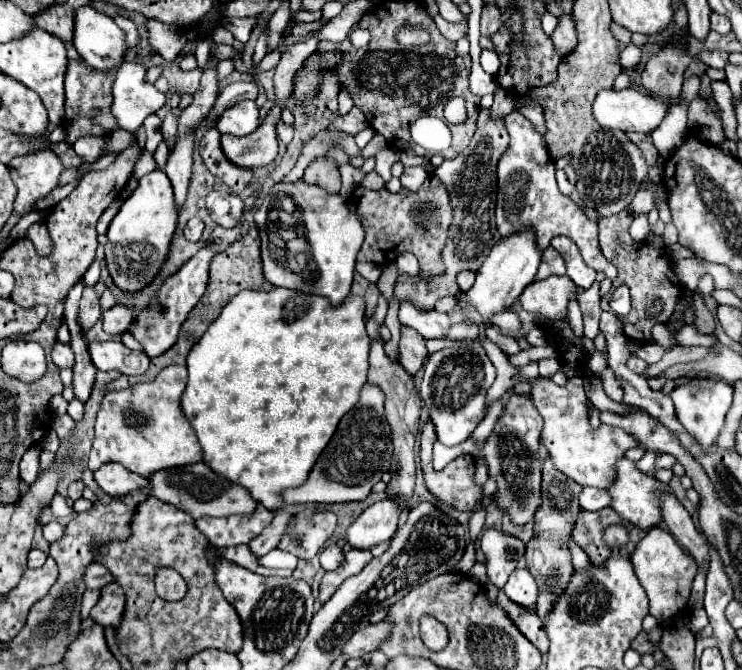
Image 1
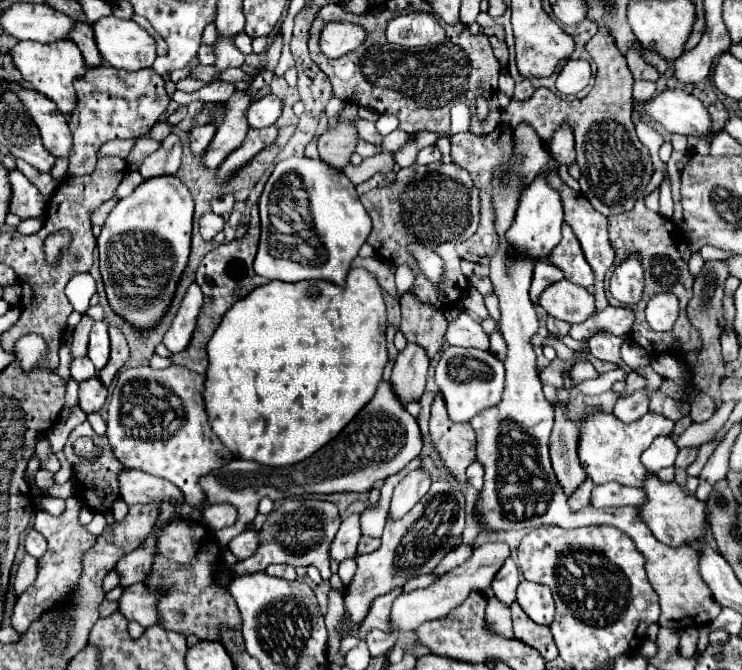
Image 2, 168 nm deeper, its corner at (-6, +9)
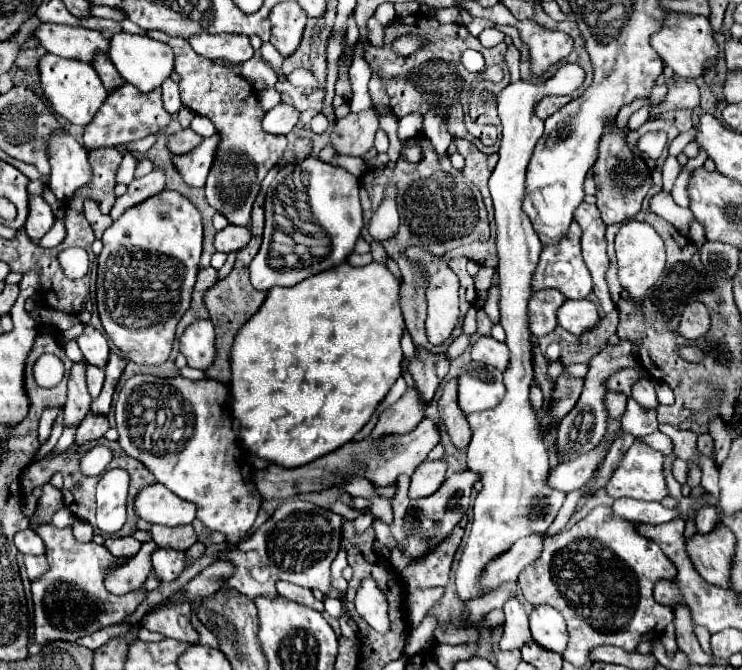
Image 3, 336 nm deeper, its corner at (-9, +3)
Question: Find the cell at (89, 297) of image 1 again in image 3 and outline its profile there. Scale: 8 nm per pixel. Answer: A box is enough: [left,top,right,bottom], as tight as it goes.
[64,362,92,424]

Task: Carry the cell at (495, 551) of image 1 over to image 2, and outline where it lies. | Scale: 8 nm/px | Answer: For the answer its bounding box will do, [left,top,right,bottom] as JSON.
[491,558,519,606]

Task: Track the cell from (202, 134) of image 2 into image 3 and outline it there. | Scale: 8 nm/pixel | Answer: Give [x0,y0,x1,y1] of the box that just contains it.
[168,128,204,156]

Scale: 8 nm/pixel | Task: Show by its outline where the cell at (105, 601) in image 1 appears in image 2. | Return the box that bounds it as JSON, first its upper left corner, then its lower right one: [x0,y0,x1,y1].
[119,584,159,628]

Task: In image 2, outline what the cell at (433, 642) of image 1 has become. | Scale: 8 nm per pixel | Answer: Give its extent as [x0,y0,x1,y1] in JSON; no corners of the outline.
[389,542,511,632]

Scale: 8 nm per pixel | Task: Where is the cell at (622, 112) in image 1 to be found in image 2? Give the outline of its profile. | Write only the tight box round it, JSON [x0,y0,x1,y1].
[635,90,713,140]

